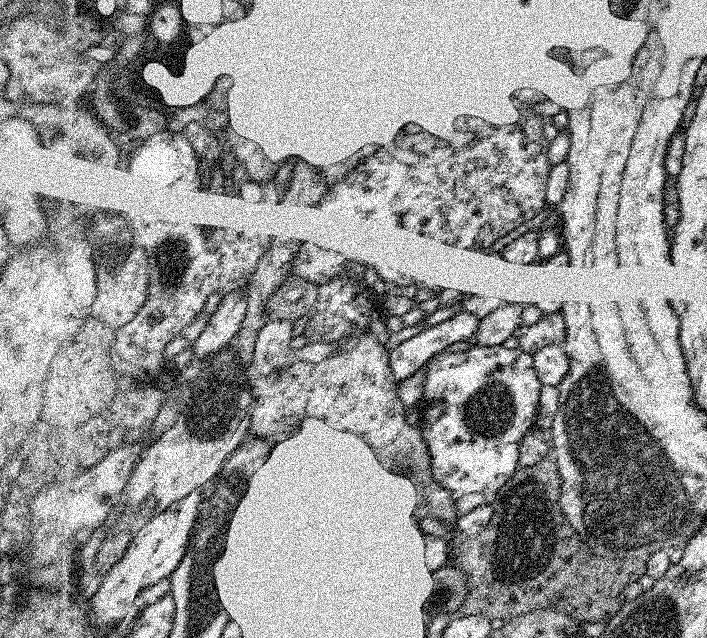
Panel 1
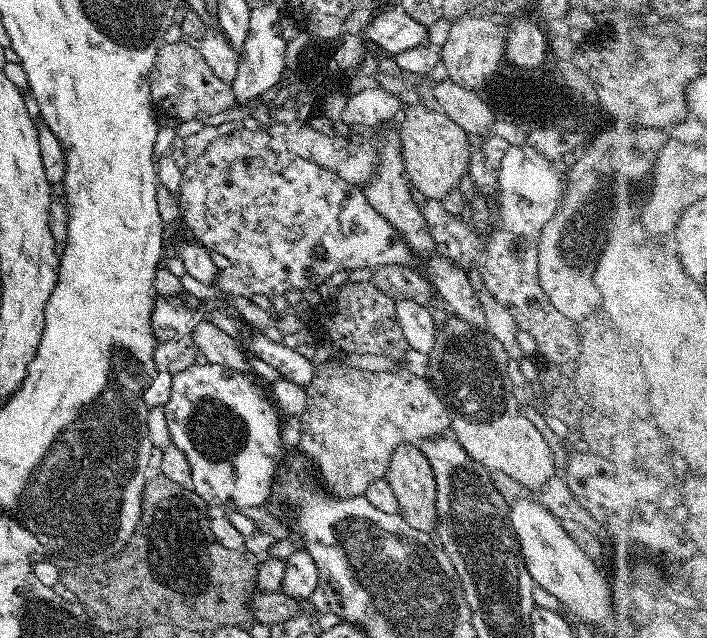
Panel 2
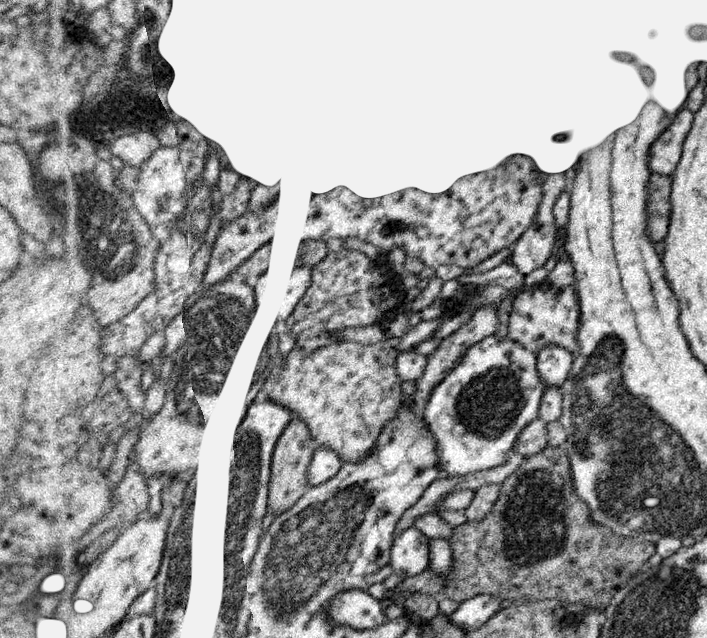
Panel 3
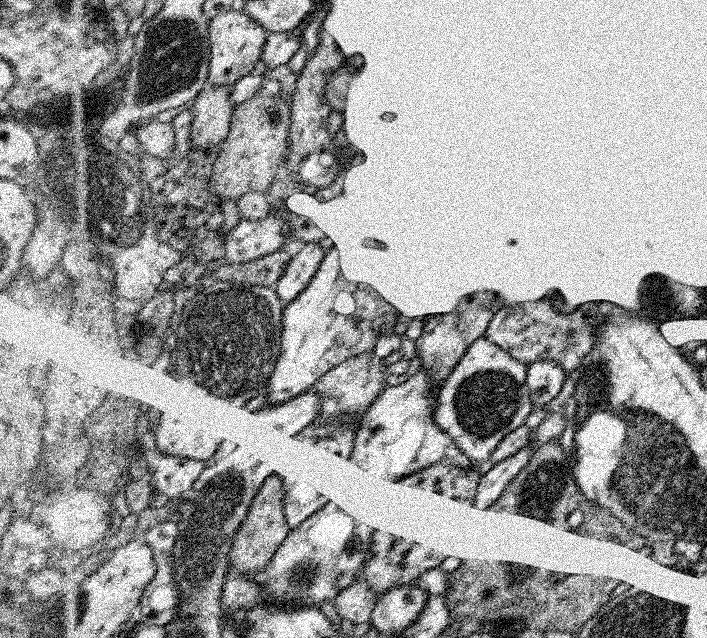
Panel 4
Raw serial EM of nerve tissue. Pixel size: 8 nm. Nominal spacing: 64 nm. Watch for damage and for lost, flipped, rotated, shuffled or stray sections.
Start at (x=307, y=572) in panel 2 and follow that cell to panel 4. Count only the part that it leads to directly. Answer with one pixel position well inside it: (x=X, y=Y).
(x=397, y=610)

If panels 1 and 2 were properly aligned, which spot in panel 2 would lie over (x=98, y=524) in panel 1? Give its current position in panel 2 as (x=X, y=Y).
(x=589, y=503)

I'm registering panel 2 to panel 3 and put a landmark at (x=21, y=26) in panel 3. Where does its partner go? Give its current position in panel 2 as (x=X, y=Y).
(x=656, y=26)

